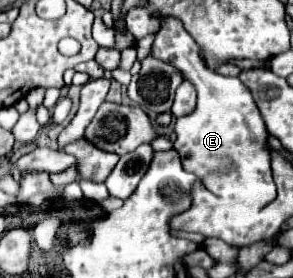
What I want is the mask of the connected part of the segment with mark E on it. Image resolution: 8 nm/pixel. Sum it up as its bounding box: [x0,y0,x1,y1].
[152,20,276,208]

